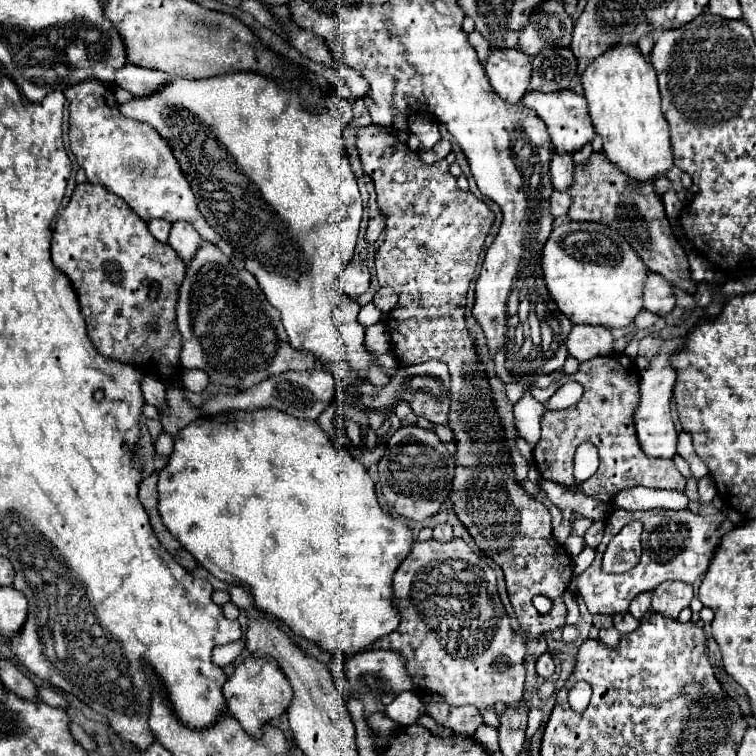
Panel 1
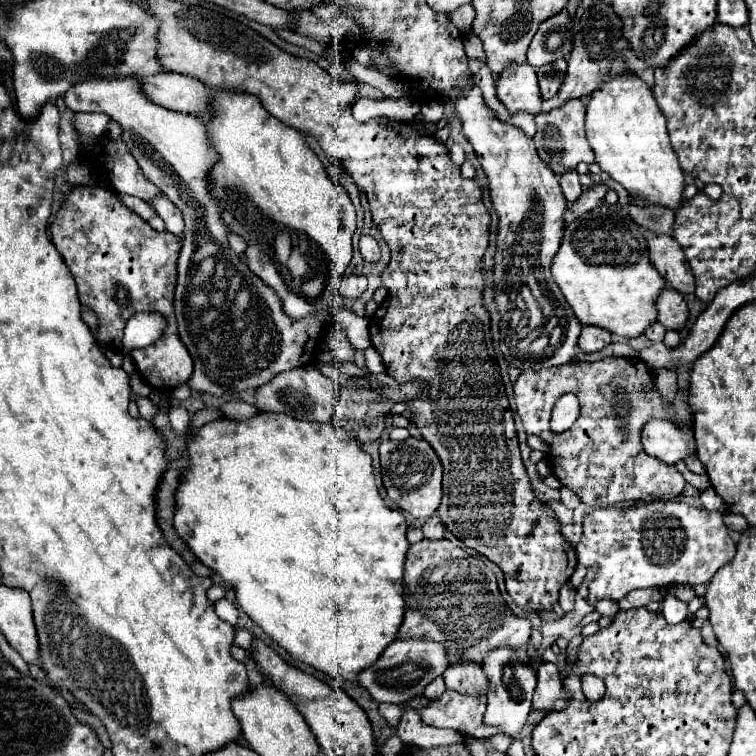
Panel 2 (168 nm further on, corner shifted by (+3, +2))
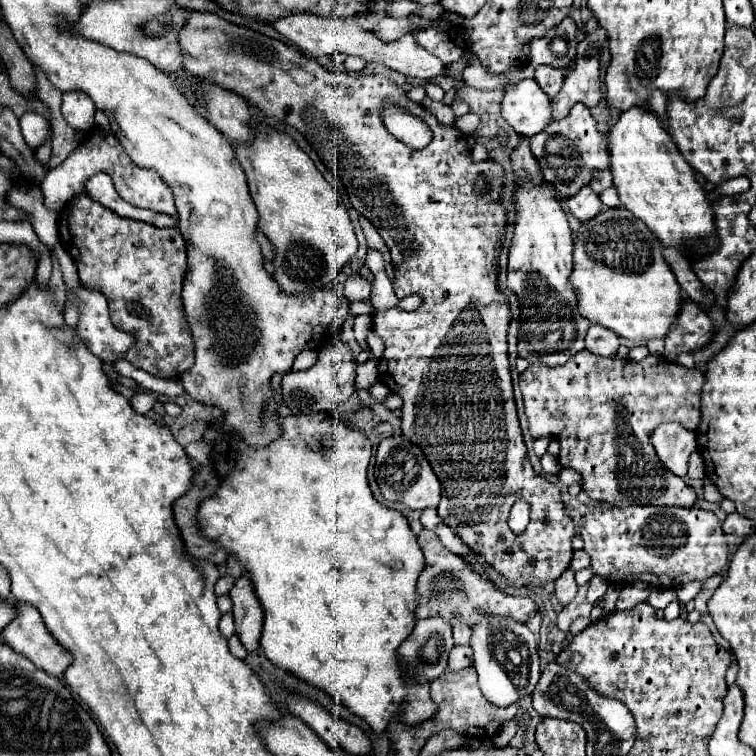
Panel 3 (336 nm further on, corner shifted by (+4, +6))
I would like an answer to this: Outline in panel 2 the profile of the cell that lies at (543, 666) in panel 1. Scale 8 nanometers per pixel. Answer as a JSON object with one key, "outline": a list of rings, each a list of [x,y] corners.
{"outline":[[[542,663],[538,667],[538,685],[534,691],[532,707],[538,711],[564,711],[568,707],[570,695],[564,689],[560,671],[552,663]]]}

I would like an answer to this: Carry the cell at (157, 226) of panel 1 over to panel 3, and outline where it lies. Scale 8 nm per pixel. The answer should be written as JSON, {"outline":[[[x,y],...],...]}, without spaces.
{"outline":[[[107,173],[93,175],[85,183],[85,189],[87,189],[87,195],[91,195],[91,199],[99,201],[103,207],[109,207],[111,211],[115,211],[121,217],[145,221],[145,223],[151,223],[155,227],[173,227],[175,225],[175,219],[171,219],[169,215],[155,213],[155,211],[149,211],[149,209],[141,209],[141,207],[135,207],[135,205],[119,199],[119,193],[115,191],[113,179]]]}

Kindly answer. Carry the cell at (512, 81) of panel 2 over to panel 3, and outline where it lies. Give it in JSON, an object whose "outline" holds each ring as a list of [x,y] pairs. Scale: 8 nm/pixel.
{"outline":[[[523,79],[505,89],[501,101],[503,119],[519,133],[519,135],[535,135],[545,129],[551,121],[551,105],[549,97],[539,91],[535,79]]]}

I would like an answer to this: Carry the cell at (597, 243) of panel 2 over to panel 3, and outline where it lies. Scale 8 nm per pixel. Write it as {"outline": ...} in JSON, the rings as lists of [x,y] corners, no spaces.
{"outline":[[[625,207],[603,209],[593,219],[581,223],[573,247],[573,271],[569,283],[577,295],[577,309],[583,317],[637,343],[665,337],[683,301],[681,287],[669,265],[663,261],[663,243]]]}

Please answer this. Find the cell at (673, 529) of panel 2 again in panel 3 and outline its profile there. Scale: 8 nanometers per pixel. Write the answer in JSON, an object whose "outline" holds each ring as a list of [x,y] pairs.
{"outline":[[[597,507],[581,517],[579,533],[585,541],[583,549],[591,557],[593,573],[609,579],[615,585],[647,583],[659,589],[677,589],[689,581],[705,583],[709,577],[719,575],[729,563],[729,547],[721,529],[721,521],[711,511],[703,511],[697,507]]]}

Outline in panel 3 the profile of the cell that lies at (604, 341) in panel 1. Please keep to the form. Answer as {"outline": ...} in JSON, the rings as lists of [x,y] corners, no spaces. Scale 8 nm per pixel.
{"outline":[[[591,325],[585,337],[585,349],[595,355],[615,355],[619,347],[619,337],[601,325]]]}

